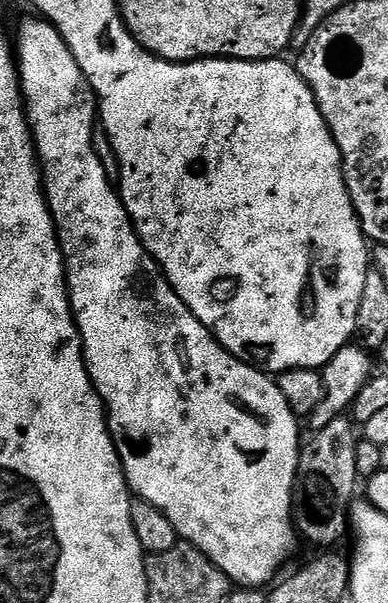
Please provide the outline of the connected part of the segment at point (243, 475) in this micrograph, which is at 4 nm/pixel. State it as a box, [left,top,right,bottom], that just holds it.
[17,16,301,586]

